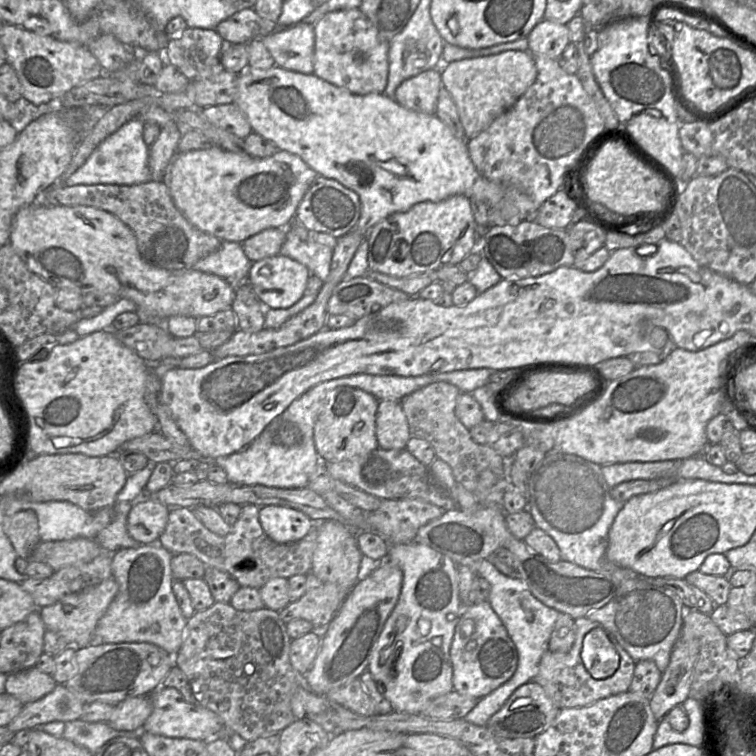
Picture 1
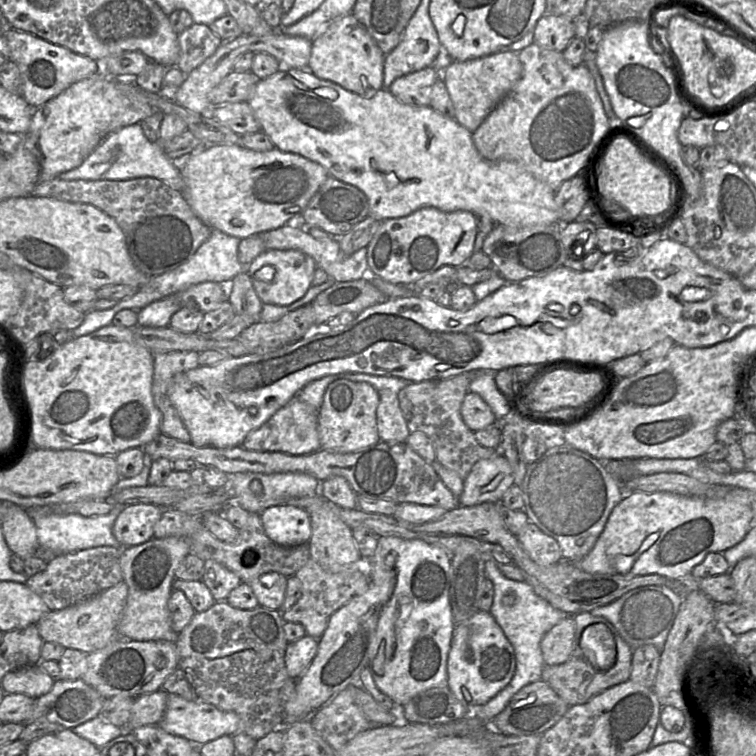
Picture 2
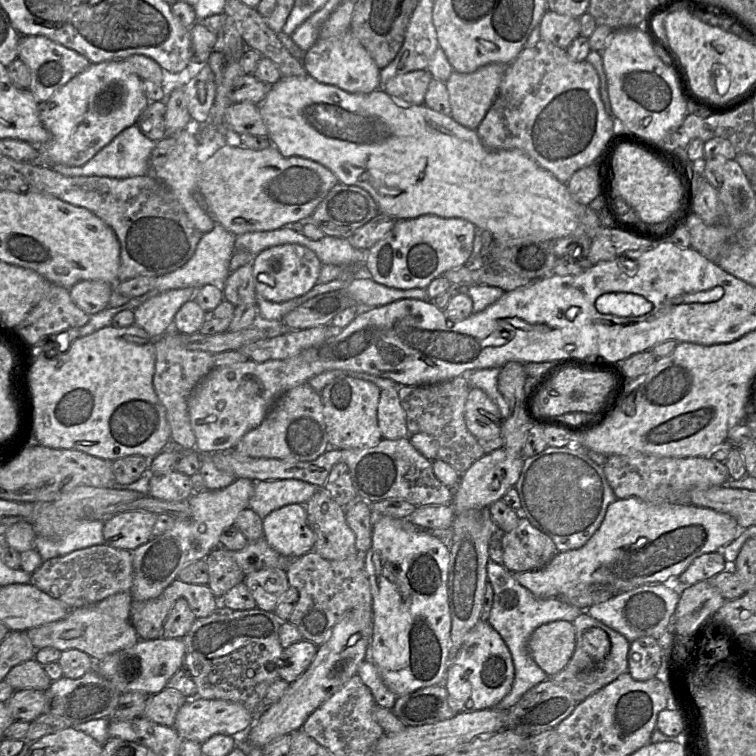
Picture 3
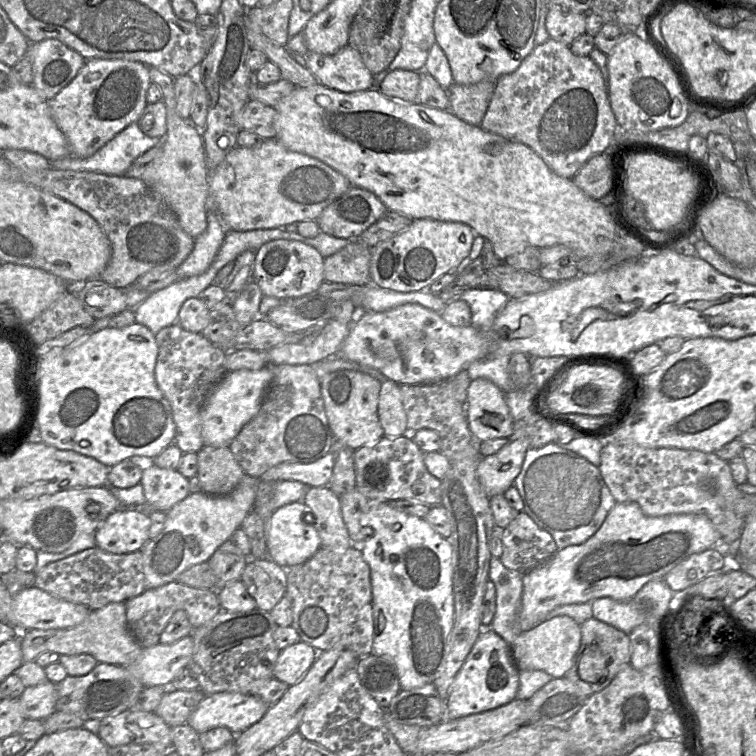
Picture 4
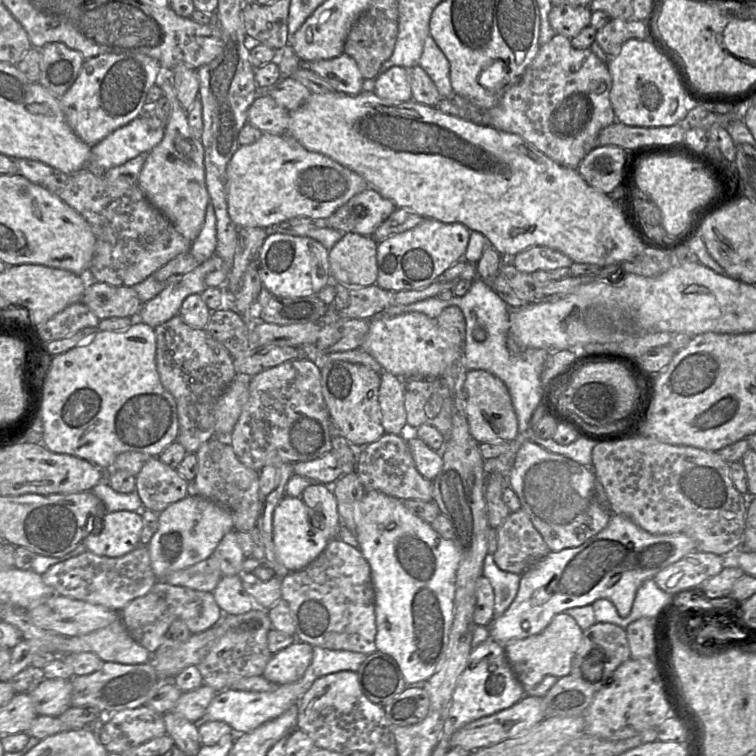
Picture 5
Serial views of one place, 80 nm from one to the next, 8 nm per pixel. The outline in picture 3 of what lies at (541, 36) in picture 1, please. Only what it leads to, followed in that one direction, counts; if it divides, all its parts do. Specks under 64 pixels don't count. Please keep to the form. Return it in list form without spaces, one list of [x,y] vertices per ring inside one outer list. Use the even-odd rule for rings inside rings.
[[[547,10],[540,21],[540,36],[542,40],[567,49],[580,36],[579,18]]]

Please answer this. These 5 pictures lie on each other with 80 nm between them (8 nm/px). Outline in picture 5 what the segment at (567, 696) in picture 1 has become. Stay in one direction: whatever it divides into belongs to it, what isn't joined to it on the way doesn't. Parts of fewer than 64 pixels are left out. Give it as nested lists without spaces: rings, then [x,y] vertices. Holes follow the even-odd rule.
[[[595,623],[583,631],[580,646],[571,662],[570,674],[594,682],[591,685],[596,693],[606,685],[615,669],[629,658],[630,648],[625,629],[612,623]]]

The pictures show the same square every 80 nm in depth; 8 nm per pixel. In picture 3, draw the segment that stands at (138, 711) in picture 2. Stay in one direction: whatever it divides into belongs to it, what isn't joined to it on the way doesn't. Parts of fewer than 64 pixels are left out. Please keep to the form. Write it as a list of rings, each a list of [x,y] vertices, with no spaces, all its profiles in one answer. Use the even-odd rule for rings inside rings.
[[[166,687],[157,694],[149,695],[142,716],[160,725],[173,727],[177,712],[187,701],[184,694]]]

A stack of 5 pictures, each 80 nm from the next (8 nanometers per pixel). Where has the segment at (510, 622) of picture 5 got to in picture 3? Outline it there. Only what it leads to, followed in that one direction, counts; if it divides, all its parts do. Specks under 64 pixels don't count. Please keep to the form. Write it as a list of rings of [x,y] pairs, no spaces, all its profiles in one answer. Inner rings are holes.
[[[638,497],[616,499],[607,509],[605,518],[589,541],[581,548],[558,552],[543,568],[513,573],[515,579],[539,598],[561,598],[579,584],[610,584],[618,592],[628,592],[647,584],[671,582],[697,557],[717,551],[740,534],[732,516],[695,505],[653,504]]]

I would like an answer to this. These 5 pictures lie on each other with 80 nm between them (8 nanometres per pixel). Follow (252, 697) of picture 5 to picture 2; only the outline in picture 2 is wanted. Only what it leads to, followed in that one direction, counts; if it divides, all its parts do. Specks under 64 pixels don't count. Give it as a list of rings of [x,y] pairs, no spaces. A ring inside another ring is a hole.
[[[173,693],[167,695],[166,710],[158,725],[167,733],[184,737],[197,746],[223,735],[232,736],[235,733],[241,733],[239,730],[241,729],[241,718],[237,713],[220,710],[198,699],[189,701]]]

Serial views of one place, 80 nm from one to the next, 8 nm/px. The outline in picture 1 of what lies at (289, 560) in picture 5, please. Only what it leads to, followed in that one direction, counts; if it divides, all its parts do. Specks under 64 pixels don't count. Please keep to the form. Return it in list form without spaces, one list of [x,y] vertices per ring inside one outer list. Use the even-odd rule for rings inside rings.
[[[278,505],[261,506],[259,522],[265,534],[280,544],[298,542],[315,525],[302,511]]]

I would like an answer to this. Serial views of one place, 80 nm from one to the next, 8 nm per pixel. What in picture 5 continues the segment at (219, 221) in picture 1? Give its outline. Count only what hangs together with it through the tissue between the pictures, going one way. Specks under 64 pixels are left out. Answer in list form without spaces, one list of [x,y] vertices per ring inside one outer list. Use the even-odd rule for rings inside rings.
[[[263,133],[257,142],[240,145],[226,168],[227,211],[237,228],[266,228],[296,217],[325,220],[367,187],[368,183],[358,173],[328,156],[308,151],[290,135]]]

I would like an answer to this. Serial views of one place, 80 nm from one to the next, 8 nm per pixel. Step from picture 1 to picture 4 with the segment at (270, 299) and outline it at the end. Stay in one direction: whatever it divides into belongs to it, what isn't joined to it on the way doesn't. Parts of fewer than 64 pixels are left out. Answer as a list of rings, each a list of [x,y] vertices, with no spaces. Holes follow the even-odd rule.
[[[278,239],[262,245],[254,261],[254,280],[264,296],[281,300],[302,297],[318,290],[324,279],[325,258],[312,246],[296,240]]]

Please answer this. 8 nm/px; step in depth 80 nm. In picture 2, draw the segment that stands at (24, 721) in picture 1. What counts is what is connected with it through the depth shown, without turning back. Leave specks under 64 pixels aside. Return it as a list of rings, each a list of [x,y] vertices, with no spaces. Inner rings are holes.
[[[56,679],[48,693],[35,699],[26,723],[45,718],[73,729],[99,716],[104,700],[96,689],[82,679]]]

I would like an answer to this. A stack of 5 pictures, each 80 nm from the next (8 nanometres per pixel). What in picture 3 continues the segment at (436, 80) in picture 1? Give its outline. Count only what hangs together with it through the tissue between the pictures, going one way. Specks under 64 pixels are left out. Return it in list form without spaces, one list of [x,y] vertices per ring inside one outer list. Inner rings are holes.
[[[427,69],[415,70],[392,77],[383,89],[399,104],[424,104],[431,80],[432,75]]]

